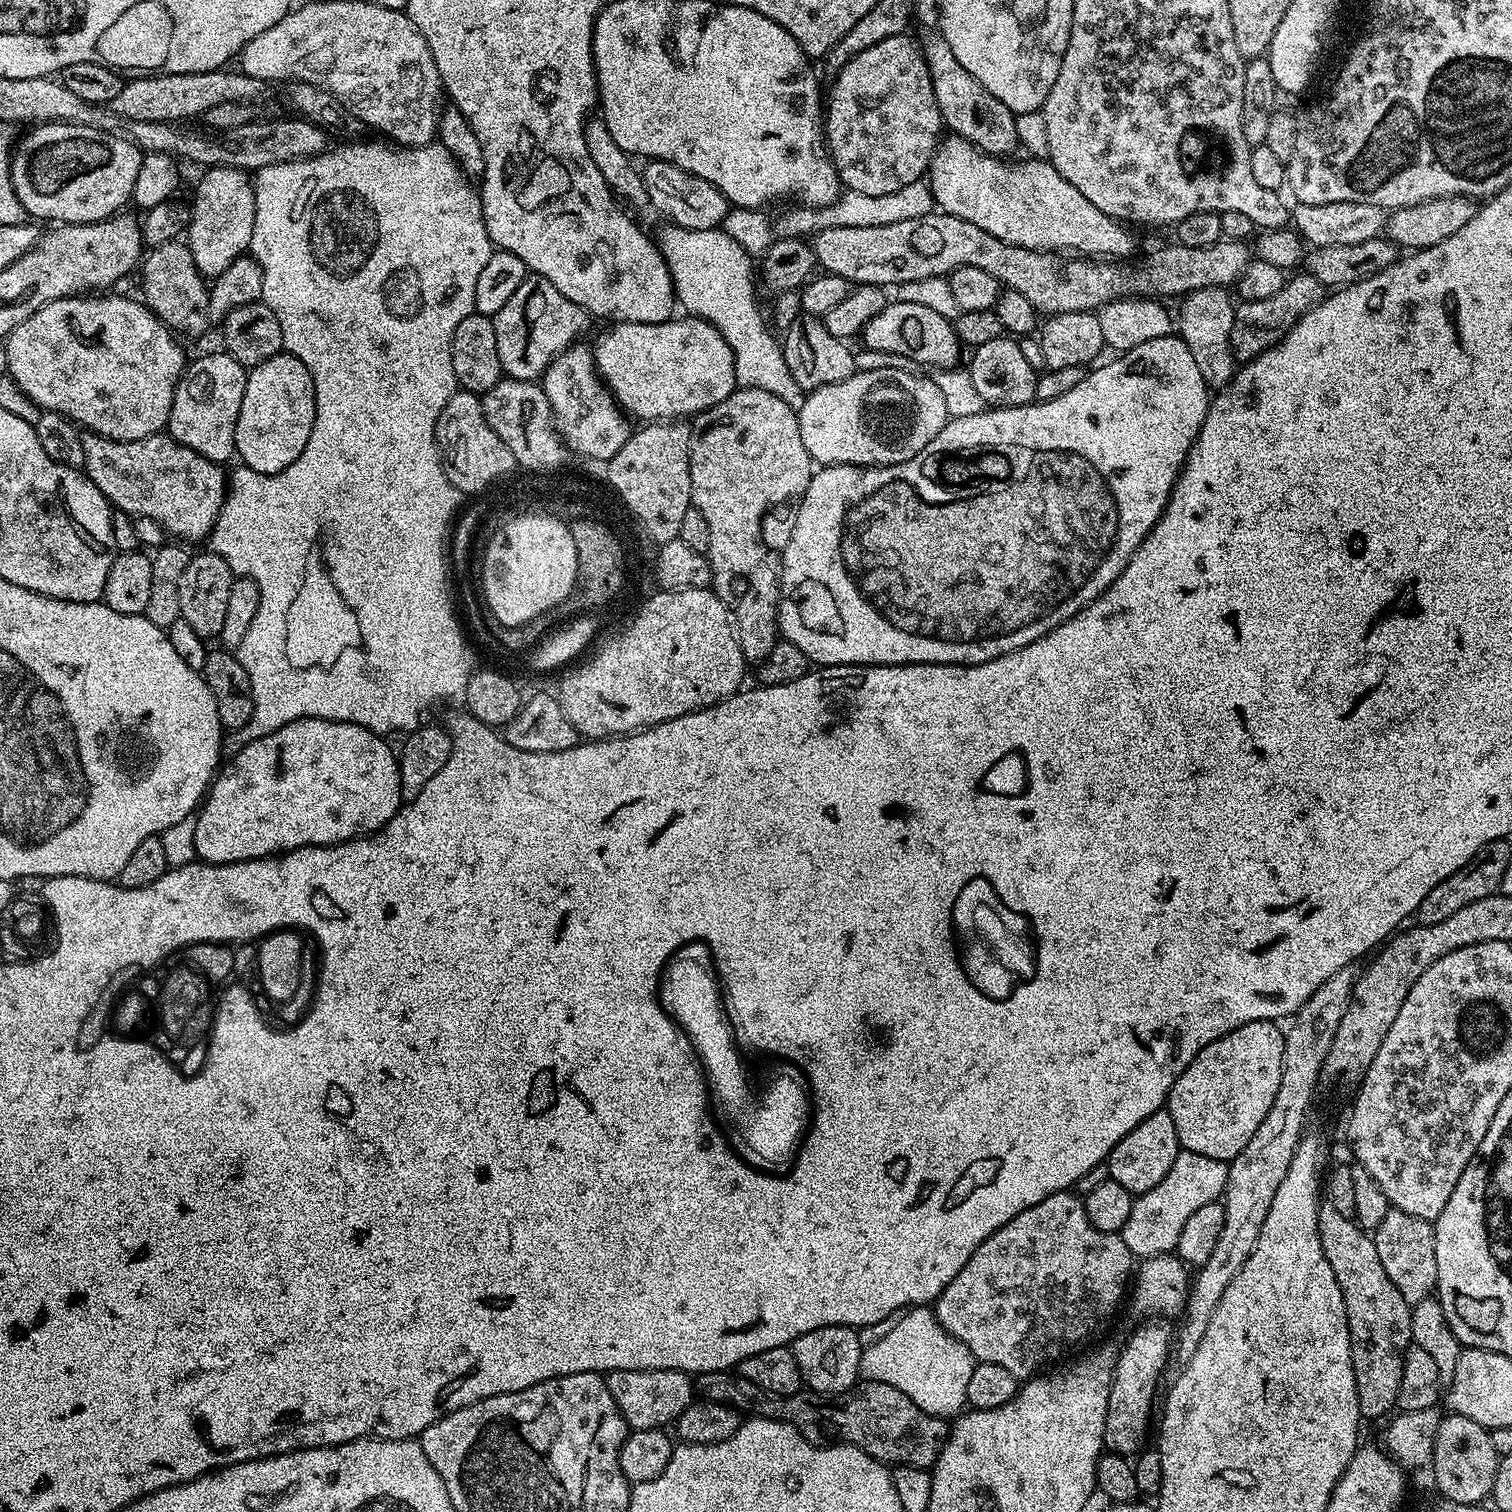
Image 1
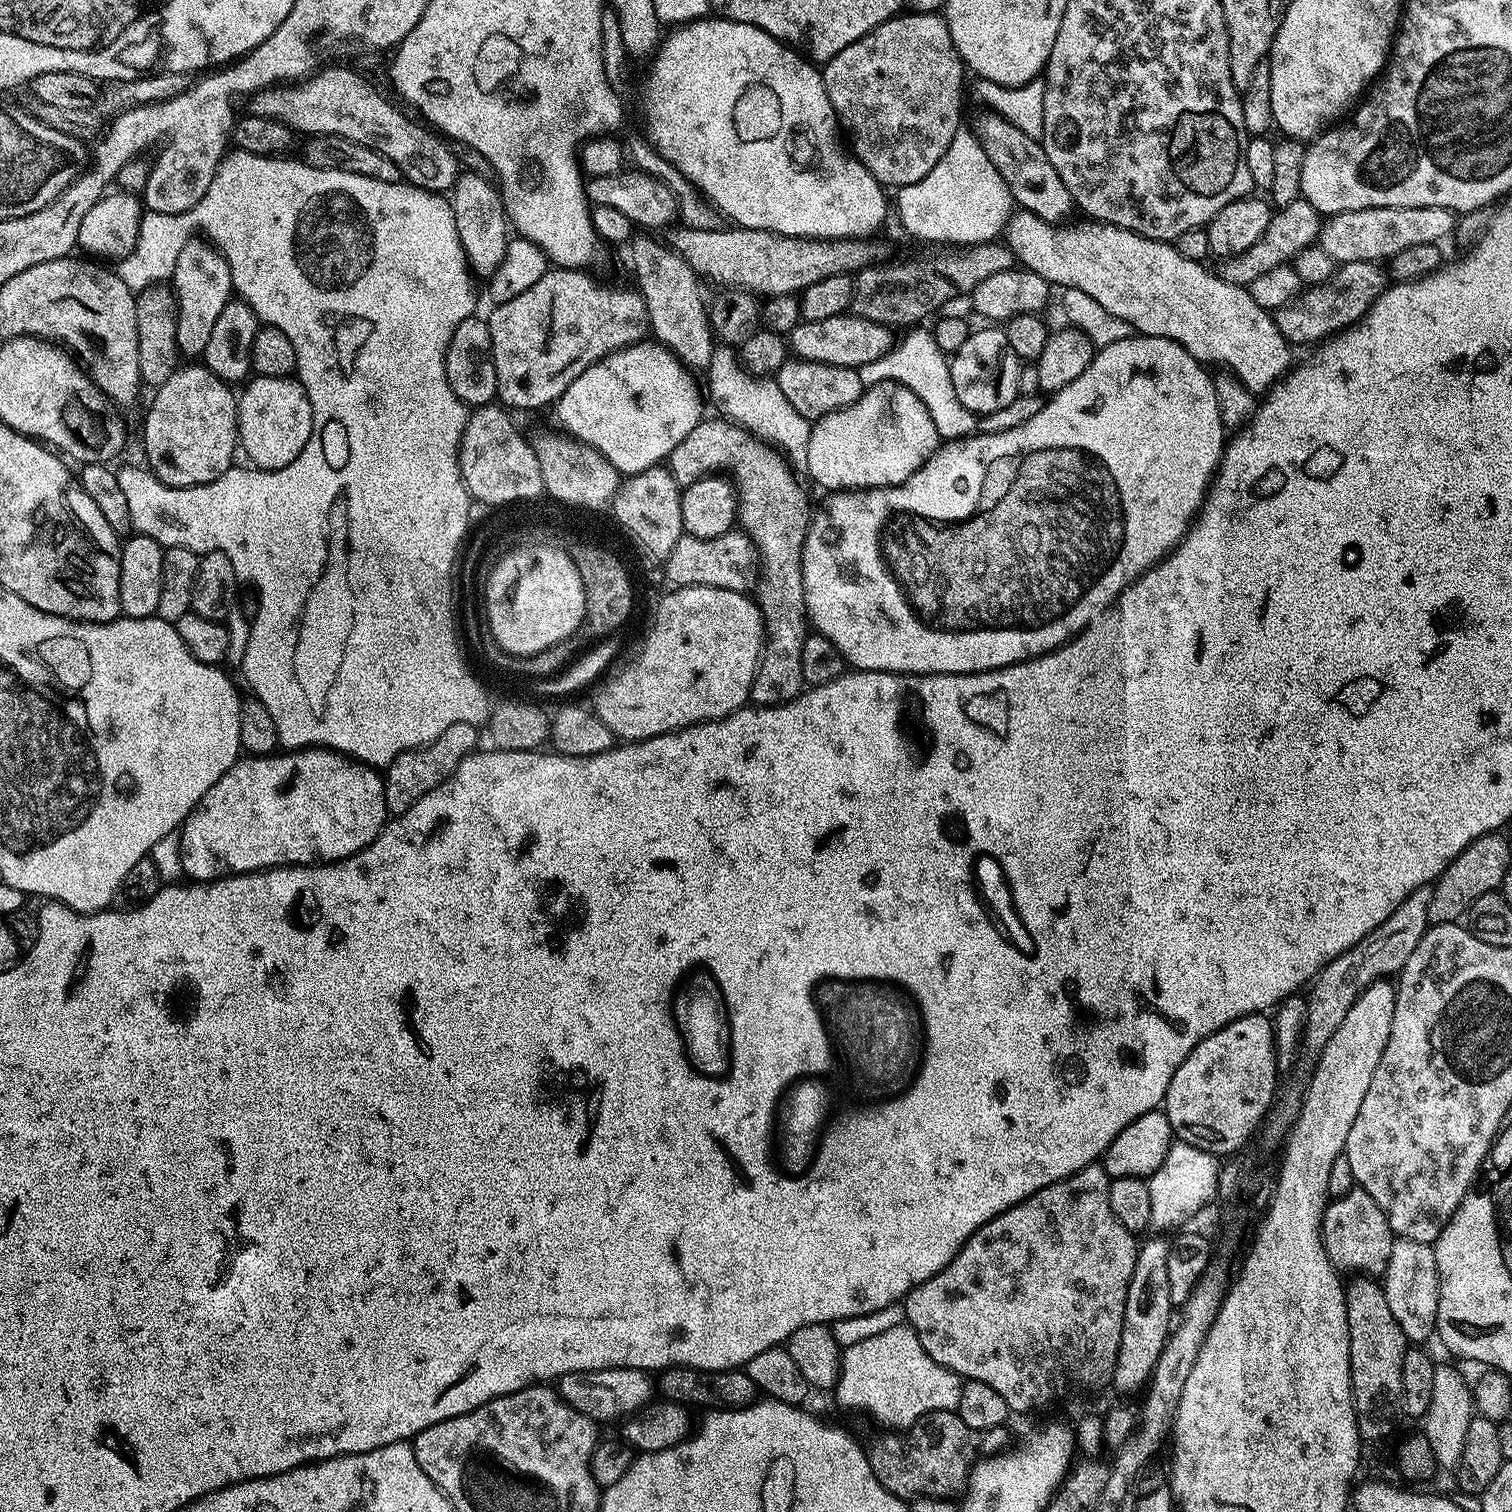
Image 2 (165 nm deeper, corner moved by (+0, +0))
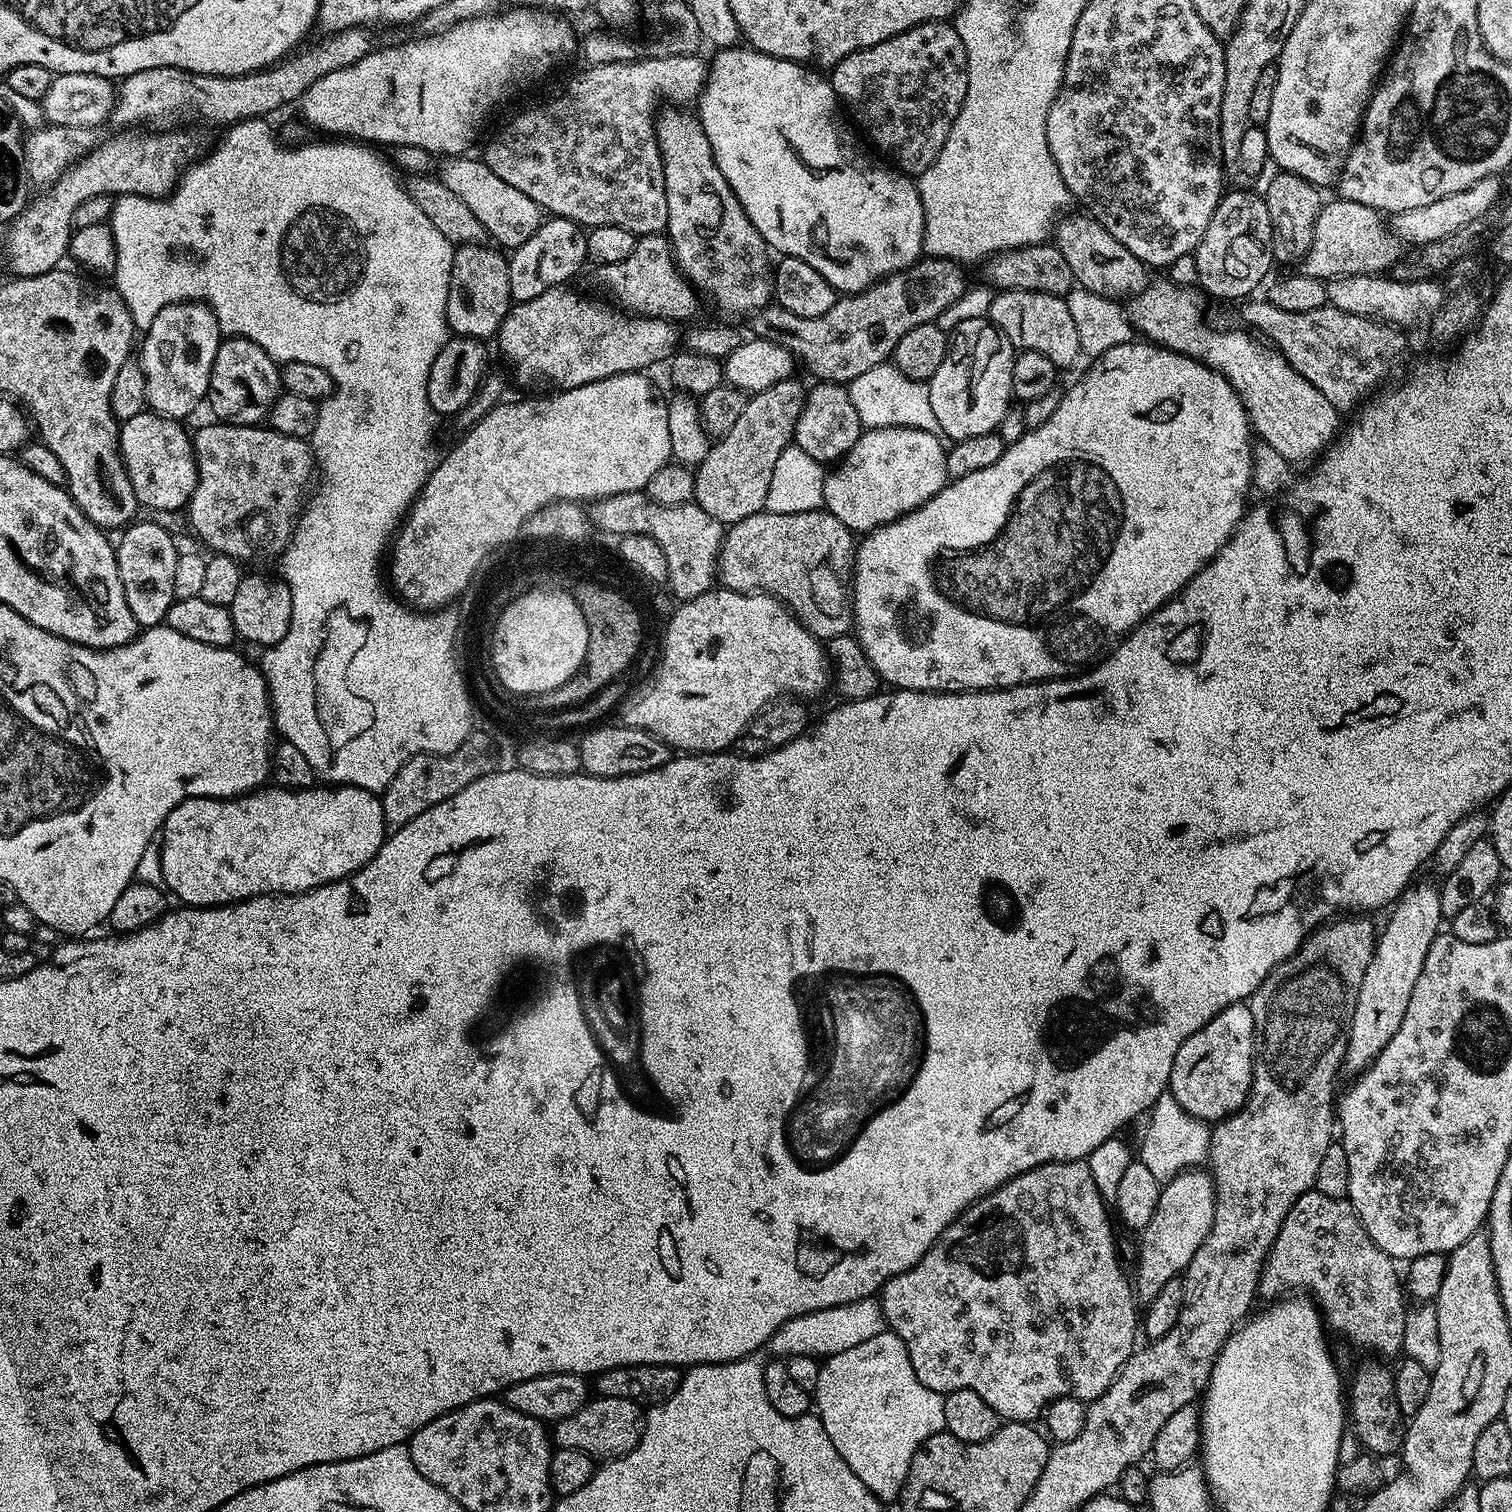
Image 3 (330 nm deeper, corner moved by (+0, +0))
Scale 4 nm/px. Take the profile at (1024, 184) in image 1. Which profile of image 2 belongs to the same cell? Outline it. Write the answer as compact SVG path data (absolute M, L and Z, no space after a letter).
M1020 210L1008 221L1006 243L1013 257L1027 271L1041 276L1049 286L1056 287L1057 284L1057 289L1060 290L1082 290L1087 296L1094 298L1108 314L1128 322L1133 333L1170 338L1170 342L1178 342L1178 346L1185 348L1201 364L1221 364L1224 367L1221 369L1235 376L1253 394L1267 393L1293 367L1293 349L1288 340L1282 338L1273 313L1258 306L1258 302L1250 298L1247 288L1226 282L1213 269L1211 272L1204 268L1208 266L1201 261L1182 258L1175 243L1151 240L1112 224L1084 223L1088 224L1069 223L1067 226L1057 226Z

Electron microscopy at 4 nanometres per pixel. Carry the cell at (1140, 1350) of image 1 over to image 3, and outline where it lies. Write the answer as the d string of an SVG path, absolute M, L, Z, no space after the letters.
M1197 1166L1180 1172L1160 1189L1158 1207L1154 1218L1139 1233L1140 1253L1136 1256L1134 1295L1141 1305L1148 1305L1158 1298L1166 1282L1177 1279L1190 1266L1190 1258L1202 1246L1214 1220L1216 1209L1216 1184L1211 1171Z

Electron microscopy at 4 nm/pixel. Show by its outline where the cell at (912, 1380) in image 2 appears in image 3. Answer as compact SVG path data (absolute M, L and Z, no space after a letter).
M891 1330L874 1334L874 1338L851 1350L833 1352L821 1363L814 1389L814 1412L819 1416L826 1434L830 1434L834 1450L842 1454L846 1466L854 1470L854 1475L861 1480L862 1486L866 1486L866 1490L870 1490L870 1494L885 1502L899 1497L914 1454L926 1438L945 1431L946 1422L944 1396L918 1382L918 1374L914 1374L914 1366L910 1366L910 1354L906 1354L906 1342L902 1342L902 1338Z

